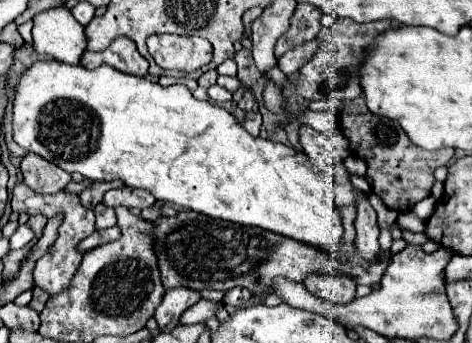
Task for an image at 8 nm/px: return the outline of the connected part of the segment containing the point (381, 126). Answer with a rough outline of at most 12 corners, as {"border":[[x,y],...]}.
{"border":[[344,101],[340,127],[372,191],[410,211],[452,149],[424,151],[400,125]]}

